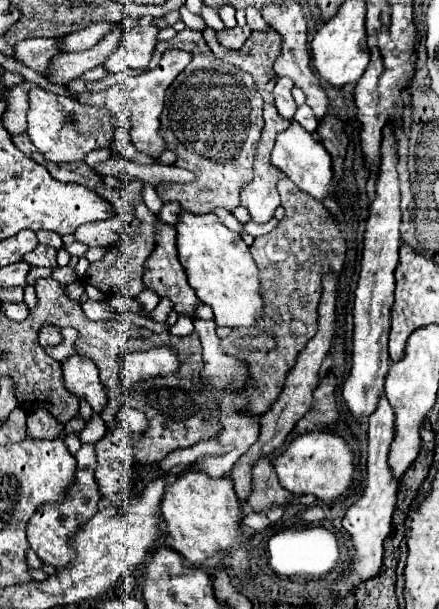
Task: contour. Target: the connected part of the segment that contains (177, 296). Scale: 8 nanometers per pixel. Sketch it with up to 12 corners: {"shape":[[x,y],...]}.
{"shape":[[158,226],[144,284],[196,320],[200,300],[178,262],[176,228]]}

